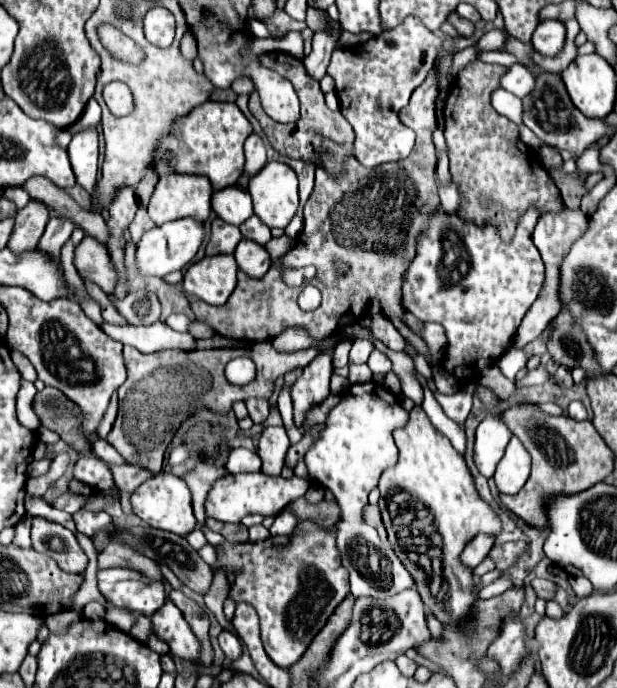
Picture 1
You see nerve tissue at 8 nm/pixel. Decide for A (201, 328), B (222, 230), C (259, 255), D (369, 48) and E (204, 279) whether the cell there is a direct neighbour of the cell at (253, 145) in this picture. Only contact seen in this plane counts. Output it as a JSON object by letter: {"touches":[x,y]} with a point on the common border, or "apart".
{"A":"apart","B":"apart","C":"apart","D":"apart","E":"apart"}

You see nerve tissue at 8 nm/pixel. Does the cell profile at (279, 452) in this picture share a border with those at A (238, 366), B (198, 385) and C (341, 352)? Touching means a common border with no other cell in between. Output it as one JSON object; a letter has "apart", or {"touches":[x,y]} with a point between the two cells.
{"A":"apart","B":"apart","C":"apart"}

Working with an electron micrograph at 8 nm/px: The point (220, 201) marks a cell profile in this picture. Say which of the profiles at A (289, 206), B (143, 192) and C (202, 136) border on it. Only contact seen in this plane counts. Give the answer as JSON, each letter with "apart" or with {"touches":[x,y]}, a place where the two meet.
{"A":{"touches":[251,200]},"B":"apart","C":{"touches":[225,186]}}

